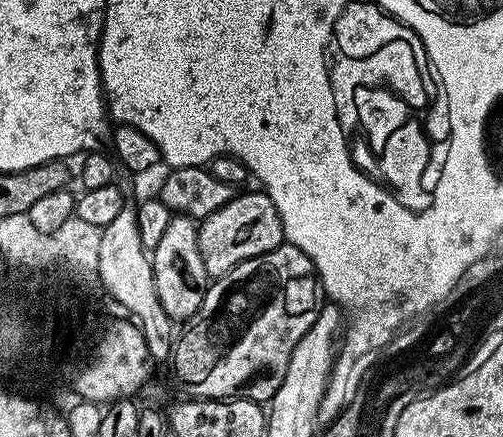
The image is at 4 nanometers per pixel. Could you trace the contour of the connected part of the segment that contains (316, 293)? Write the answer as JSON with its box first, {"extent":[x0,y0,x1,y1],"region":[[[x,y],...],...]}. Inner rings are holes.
{"extent":[171,242,323,400],"region":[[[282,242],[280,247],[262,255],[244,259],[225,275],[218,275],[205,289],[203,305],[188,320],[185,332],[180,332],[172,349],[171,364],[177,379],[185,383],[194,399],[252,399],[272,400],[287,373],[295,345],[315,325],[323,306],[317,270],[313,262],[292,243]]]}

